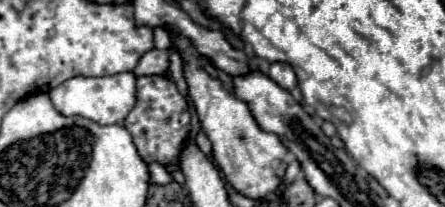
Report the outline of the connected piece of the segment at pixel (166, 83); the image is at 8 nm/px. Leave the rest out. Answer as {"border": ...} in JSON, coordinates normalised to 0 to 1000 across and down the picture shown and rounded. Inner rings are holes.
{"border":[[[364,362],[310,372],[306,507],[279,575],[279,614],[297,643],[306,720],[328,787],[355,778],[369,807],[400,797],[404,729],[413,691],[427,671],[427,527],[387,382]]]}

